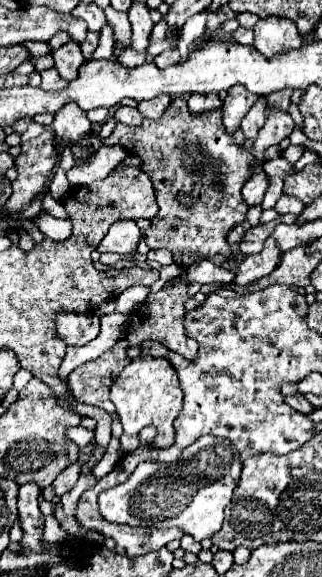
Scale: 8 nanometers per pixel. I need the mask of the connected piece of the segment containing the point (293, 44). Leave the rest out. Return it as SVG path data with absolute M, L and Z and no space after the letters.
M269 16L255 24L255 42L253 46L263 52L263 56L277 56L289 50L295 50L303 44L295 24L281 16Z

